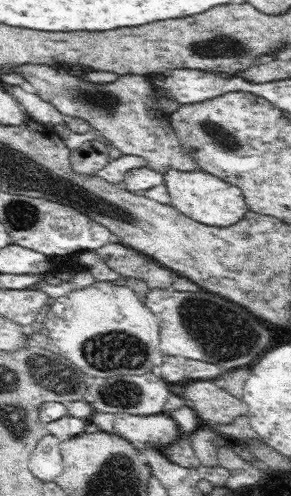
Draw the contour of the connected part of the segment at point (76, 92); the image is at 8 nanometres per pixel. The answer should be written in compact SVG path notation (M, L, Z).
M25 65L17 69L17 74L33 85L41 99L55 106L63 115L84 119L121 153L143 157L149 168L162 175L169 169L198 169L197 162L181 147L169 117L161 116L149 108L149 93L153 93L153 88L148 77L127 75L120 76L113 83L90 83L49 65Z

